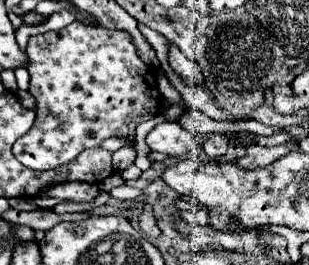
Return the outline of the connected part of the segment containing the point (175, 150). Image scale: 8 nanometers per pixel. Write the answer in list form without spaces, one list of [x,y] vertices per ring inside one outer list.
[[[179,122],[157,124],[145,136],[145,142],[151,150],[161,152],[165,156],[185,156],[197,144],[197,140]]]

